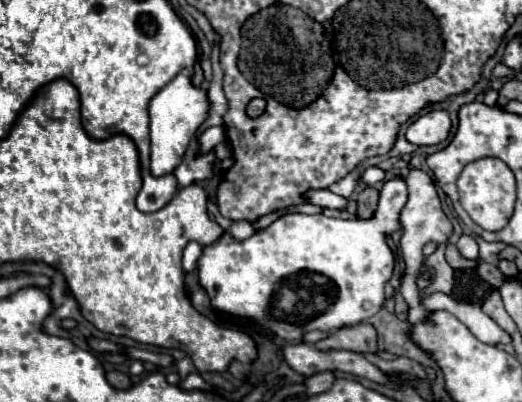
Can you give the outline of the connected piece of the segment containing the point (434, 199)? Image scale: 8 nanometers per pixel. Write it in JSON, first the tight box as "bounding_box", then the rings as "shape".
{"bounding_box":[399,168,453,324],"shape":[[[411,168],[409,176],[405,180],[407,180],[407,186],[409,186],[409,200],[407,200],[405,208],[399,214],[399,222],[401,222],[401,240],[399,240],[399,246],[401,246],[407,270],[405,270],[405,276],[403,276],[399,292],[403,294],[403,298],[409,304],[409,322],[415,324],[415,322],[427,320],[427,316],[429,316],[429,312],[419,302],[421,292],[419,292],[419,286],[417,286],[417,276],[419,276],[419,270],[421,270],[421,262],[425,258],[423,252],[421,252],[421,248],[429,241],[438,241],[438,244],[446,243],[449,240],[449,236],[453,234],[453,226],[451,226],[450,220],[441,208],[435,182],[423,170]]]}

